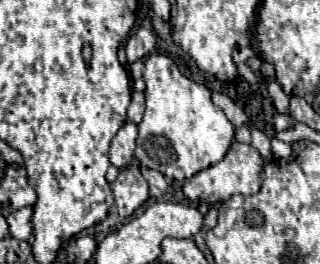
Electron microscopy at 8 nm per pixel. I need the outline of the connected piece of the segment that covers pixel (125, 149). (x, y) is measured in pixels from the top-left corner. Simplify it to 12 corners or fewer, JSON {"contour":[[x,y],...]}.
{"contour":[[125,122],[113,136],[109,160],[115,168],[131,164],[137,126]]}

